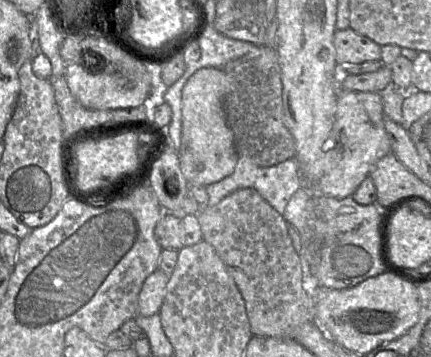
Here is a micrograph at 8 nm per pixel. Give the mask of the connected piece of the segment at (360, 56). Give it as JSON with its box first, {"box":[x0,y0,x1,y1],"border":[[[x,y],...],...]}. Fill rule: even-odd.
{"box":[334,27,381,66],"border":[[[350,27],[336,30],[334,35],[335,59],[339,66],[381,60],[381,46]]]}

